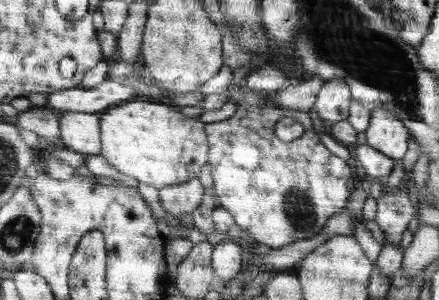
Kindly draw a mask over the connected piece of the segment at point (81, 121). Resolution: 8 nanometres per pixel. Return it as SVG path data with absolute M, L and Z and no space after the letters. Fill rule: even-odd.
M70 112L61 116L65 146L79 153L102 155L102 117L98 113Z

